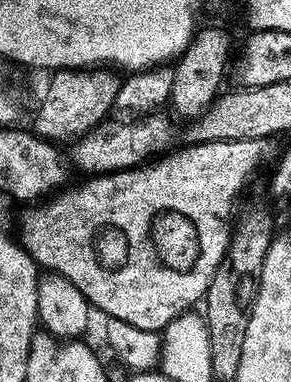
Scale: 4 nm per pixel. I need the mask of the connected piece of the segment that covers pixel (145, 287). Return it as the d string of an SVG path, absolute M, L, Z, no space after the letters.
M263 139L193 143L189 148L178 151L174 156L170 156L158 164L151 163L149 166L137 166L131 170L111 174L96 174L85 179L88 180L85 184L80 184L77 188L70 189L69 192L66 192L67 190L61 191L59 194L53 195L47 202L40 202L29 207L32 209L21 218L20 232L18 231L19 239L22 241L24 248L27 249L32 259L36 261L41 269L61 272L66 278L70 278L70 282L74 282L74 286L78 286L78 290L82 290L82 294L95 311L97 308L98 311L105 312L105 317L128 322L145 334L152 334L152 332L156 332L156 334L163 333L164 327L171 320L178 318L183 312L195 309L197 307L195 304L199 300L201 303L207 297L210 282L214 282L214 274L218 270L220 263L227 257L228 247L232 242L232 233L234 231L232 211L236 208L236 199L239 198L240 191L244 188L244 183L255 174L256 167L263 162L264 155L268 152L266 146L268 144Z

